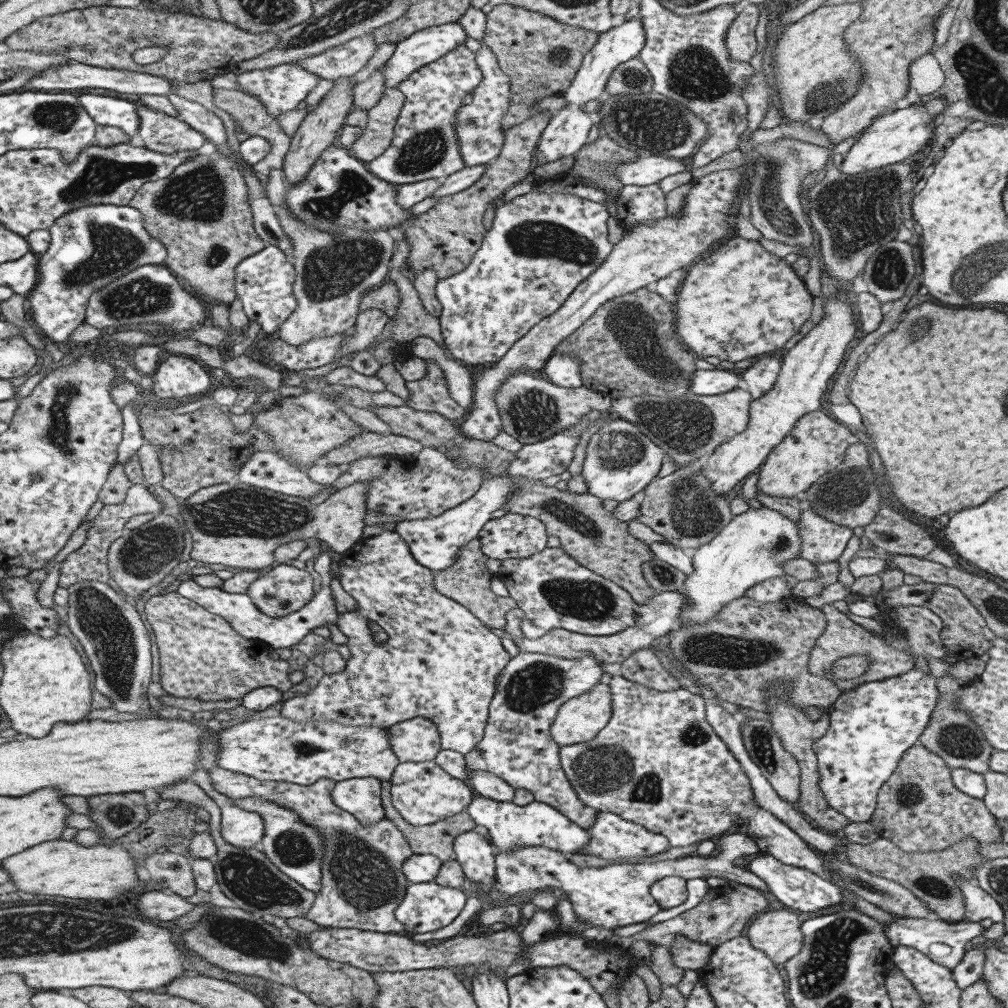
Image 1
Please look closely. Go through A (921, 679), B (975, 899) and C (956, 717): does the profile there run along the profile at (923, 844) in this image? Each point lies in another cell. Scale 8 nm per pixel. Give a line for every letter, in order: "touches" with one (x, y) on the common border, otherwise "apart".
A: touches (888, 777)
B: apart
C: touches (934, 754)

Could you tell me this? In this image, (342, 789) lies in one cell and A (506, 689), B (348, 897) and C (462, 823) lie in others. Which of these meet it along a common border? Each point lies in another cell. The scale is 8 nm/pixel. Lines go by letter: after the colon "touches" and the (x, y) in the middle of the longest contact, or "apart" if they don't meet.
A: apart
B: touches (348, 812)
C: touches (380, 800)

